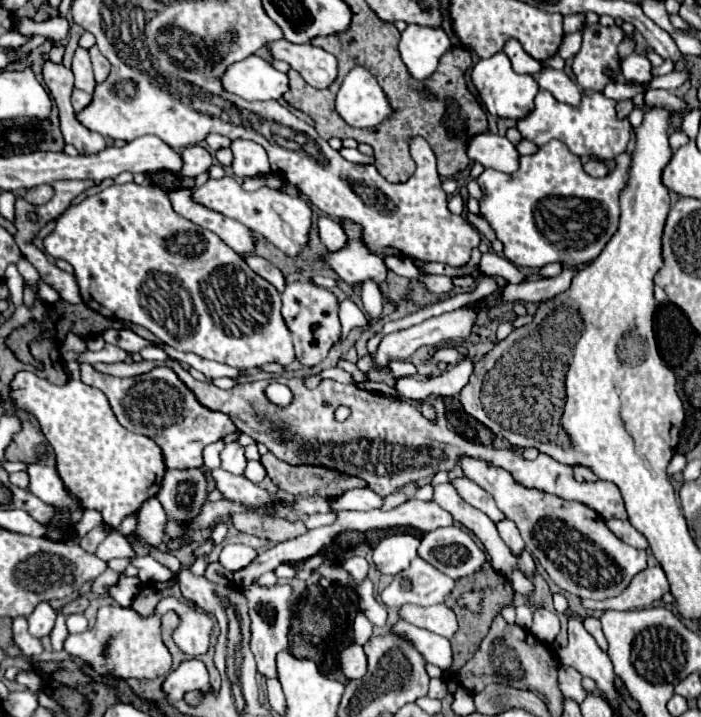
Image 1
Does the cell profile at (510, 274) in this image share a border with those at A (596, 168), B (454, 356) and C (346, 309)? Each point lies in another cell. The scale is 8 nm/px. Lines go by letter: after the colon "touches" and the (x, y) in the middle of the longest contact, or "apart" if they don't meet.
A: apart
B: apart
C: apart

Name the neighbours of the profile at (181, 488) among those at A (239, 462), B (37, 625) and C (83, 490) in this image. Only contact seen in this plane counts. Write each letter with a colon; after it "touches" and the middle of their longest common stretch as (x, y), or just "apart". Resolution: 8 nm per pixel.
A: apart
B: apart
C: touches (161, 482)

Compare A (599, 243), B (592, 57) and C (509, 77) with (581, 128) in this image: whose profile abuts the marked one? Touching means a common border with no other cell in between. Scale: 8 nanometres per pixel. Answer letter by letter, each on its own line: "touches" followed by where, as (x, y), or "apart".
A: touches (564, 145)
B: touches (592, 89)
C: touches (533, 107)

